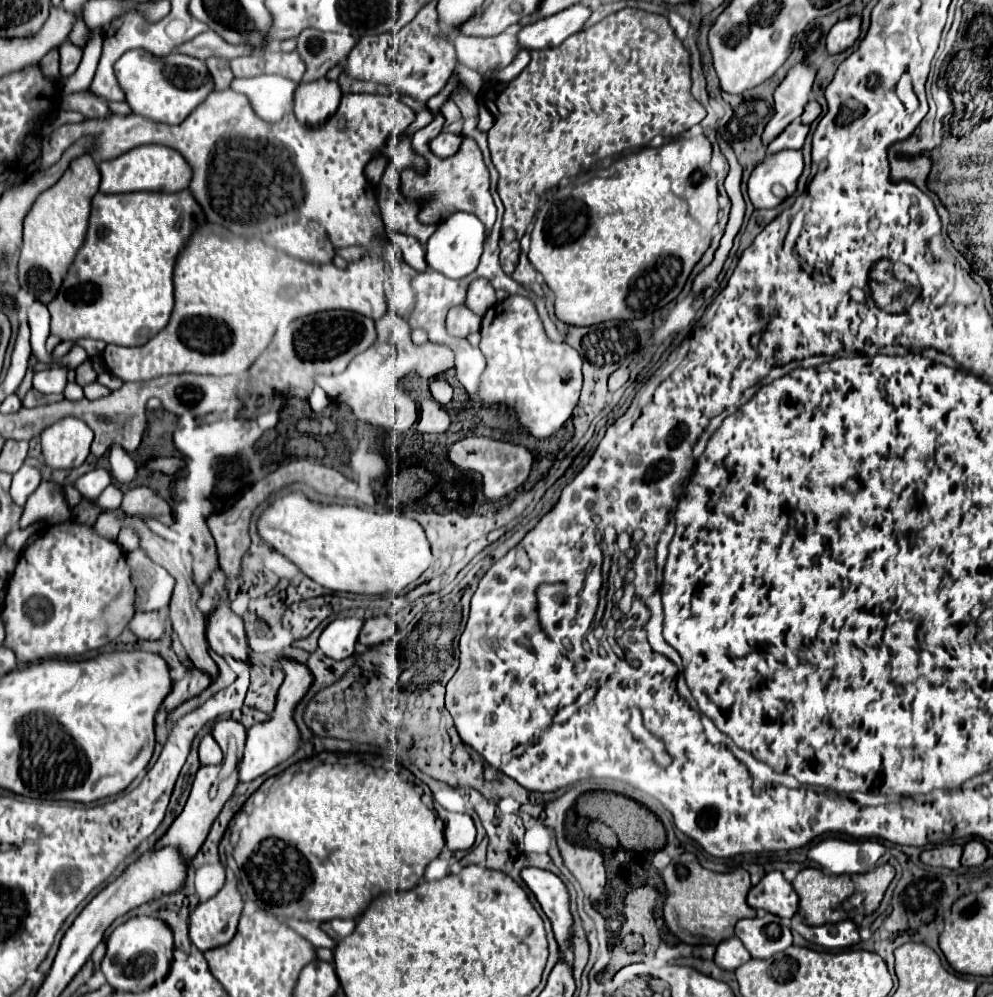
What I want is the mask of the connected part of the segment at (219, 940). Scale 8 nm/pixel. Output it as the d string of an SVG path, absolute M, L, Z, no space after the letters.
M228 869L224 887L200 903L190 915L190 939L200 951L208 951L224 945L236 933L238 919L242 913L244 901L238 891L238 879Z

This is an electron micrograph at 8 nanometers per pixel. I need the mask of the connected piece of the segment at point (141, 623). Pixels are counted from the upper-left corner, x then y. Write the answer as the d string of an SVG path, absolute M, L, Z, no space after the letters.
M136 613L132 621L128 623L128 629L138 639L160 639L162 635L162 623L158 619L158 613Z

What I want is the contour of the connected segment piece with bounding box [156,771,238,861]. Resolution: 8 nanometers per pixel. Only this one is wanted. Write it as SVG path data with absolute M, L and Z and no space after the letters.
M234 771L228 779L220 781L216 793L210 793L212 783L214 783L214 779L210 779L210 777L196 777L196 779L194 779L190 797L188 797L182 813L174 819L174 823L170 825L170 829L166 831L166 835L156 843L156 847L166 847L166 845L182 847L180 851L182 851L182 855L184 855L186 861L190 861L190 859L198 853L198 849L202 847L202 843L204 843L204 839L206 839L206 835L208 835L214 819L220 815L224 803L230 799L230 795L234 793L234 789L236 789L236 785L238 785L238 771Z

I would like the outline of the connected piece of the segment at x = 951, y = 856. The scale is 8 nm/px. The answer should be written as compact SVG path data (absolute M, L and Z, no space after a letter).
M942 845L942 847L934 847L934 849L924 849L920 855L920 861L924 865L958 869L960 857L962 857L962 845Z

